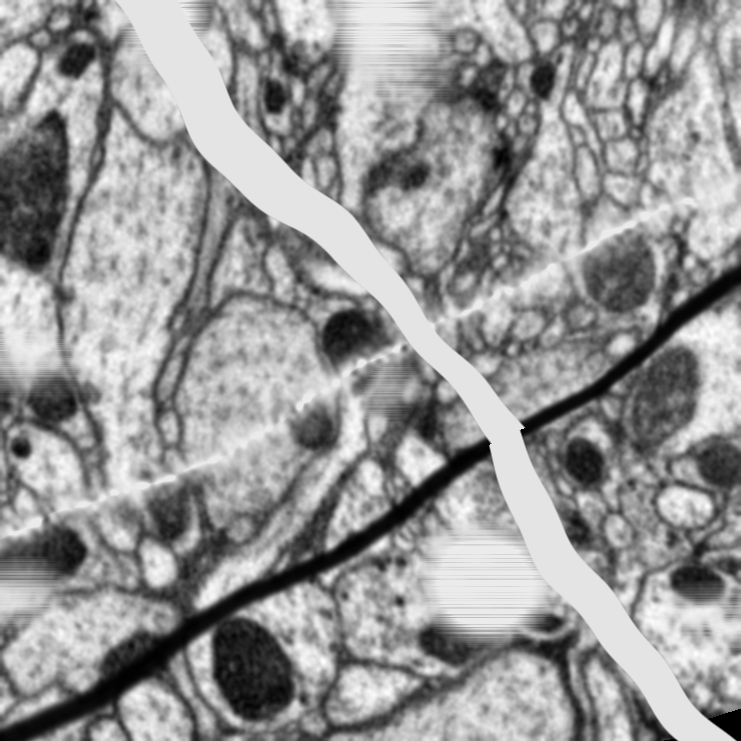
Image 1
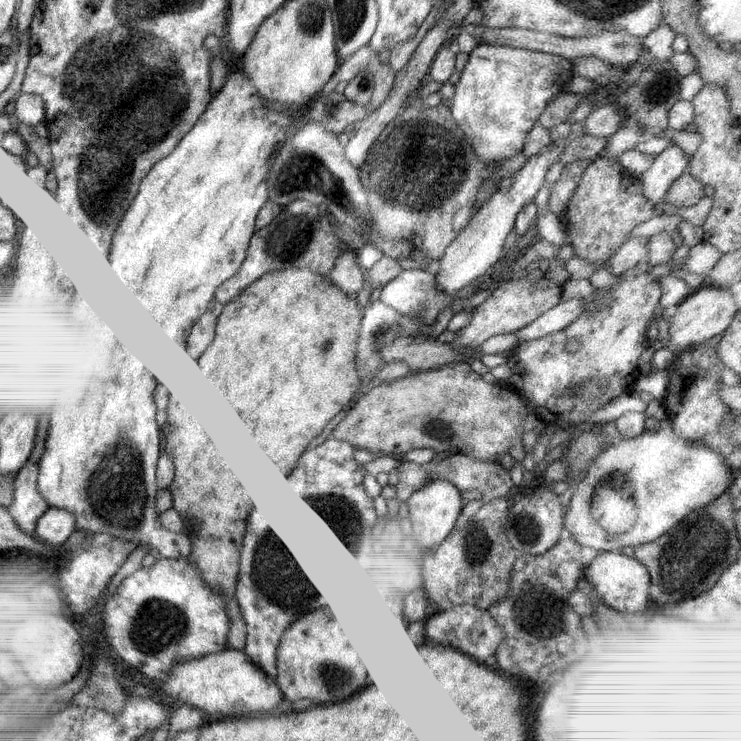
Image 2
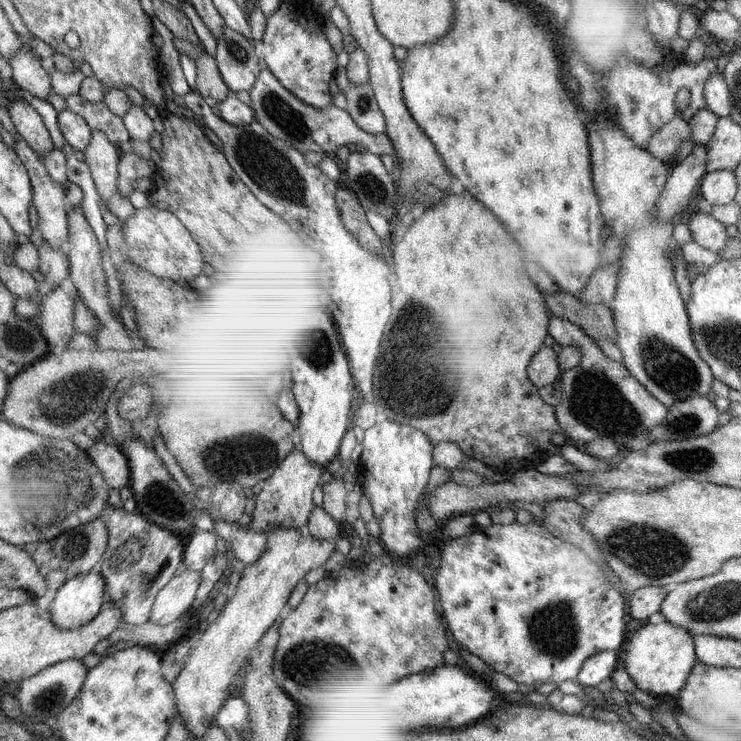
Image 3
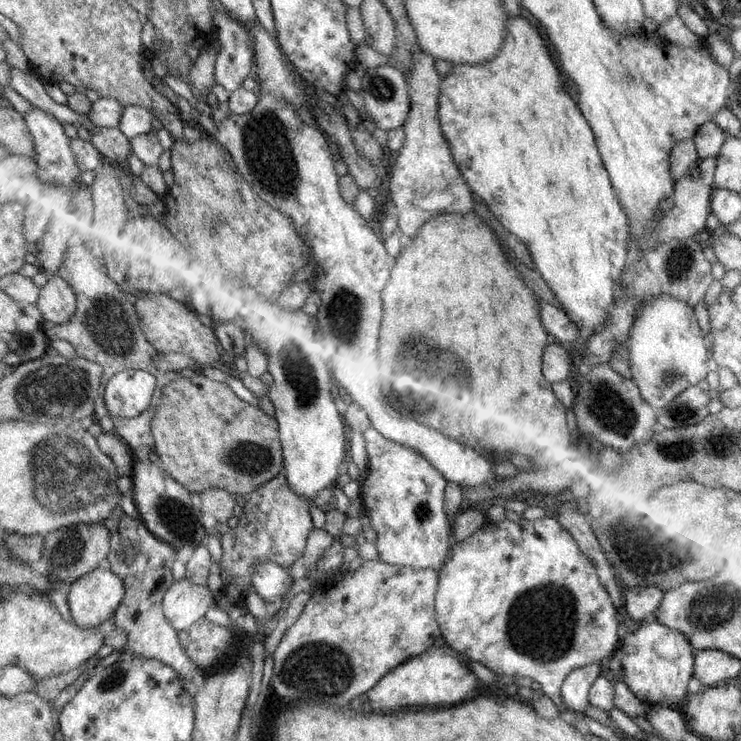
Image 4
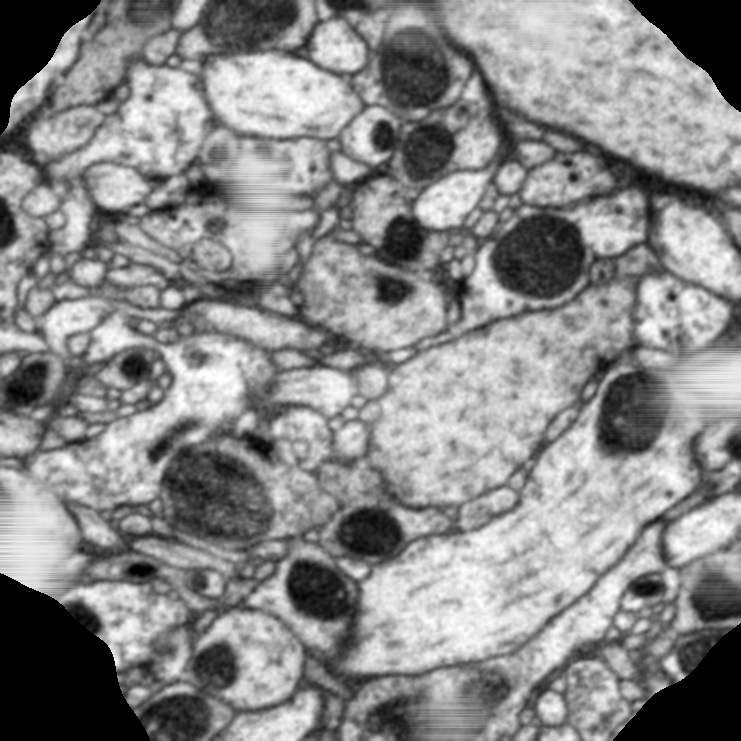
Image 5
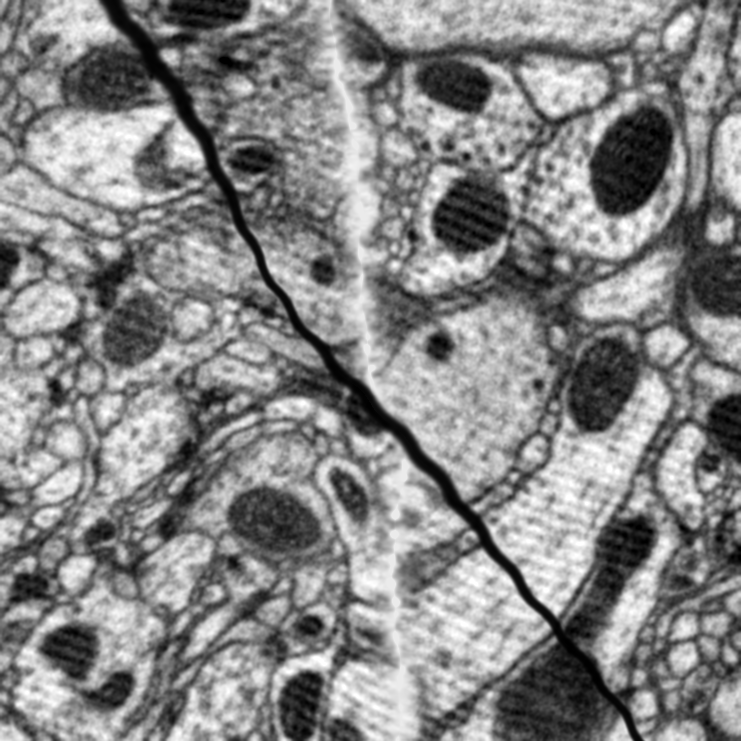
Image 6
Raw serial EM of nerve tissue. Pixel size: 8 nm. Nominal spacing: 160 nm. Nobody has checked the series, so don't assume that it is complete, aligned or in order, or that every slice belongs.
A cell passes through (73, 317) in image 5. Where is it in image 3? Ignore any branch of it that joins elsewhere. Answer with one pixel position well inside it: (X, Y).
(26, 72)

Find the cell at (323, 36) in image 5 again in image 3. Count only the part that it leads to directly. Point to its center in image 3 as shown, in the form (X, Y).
(78, 601)

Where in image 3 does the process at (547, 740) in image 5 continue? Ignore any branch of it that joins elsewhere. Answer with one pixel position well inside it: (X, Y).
(725, 147)

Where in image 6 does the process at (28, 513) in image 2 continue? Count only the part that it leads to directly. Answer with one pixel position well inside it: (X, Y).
(677, 378)

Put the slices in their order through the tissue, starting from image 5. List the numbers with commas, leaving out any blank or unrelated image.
5, 2, 6, 1, 4, 3

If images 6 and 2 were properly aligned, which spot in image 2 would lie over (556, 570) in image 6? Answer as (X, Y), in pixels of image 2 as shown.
(156, 231)

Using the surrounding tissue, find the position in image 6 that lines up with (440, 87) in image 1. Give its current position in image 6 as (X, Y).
(186, 568)

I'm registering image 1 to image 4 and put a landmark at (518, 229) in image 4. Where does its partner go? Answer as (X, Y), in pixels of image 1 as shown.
(172, 305)

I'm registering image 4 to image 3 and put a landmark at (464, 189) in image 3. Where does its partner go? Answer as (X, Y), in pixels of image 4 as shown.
(470, 189)

